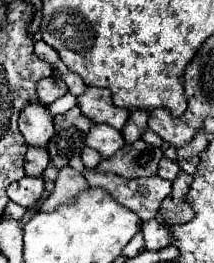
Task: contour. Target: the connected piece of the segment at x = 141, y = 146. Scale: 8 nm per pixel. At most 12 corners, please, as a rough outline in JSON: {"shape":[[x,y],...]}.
{"shape":[[124,145],[94,167],[122,179],[154,177],[160,147]]}

